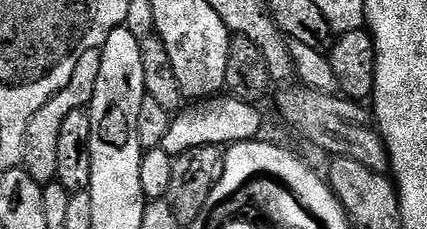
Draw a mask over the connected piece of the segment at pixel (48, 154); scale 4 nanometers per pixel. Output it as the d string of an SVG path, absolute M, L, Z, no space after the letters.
M91 49L82 55L78 55L78 63L74 63L74 75L70 75L70 83L50 99L37 113L30 118L30 124L26 126L26 147L24 148L23 169L41 187L51 185L56 181L58 171L58 134L62 132L62 123L70 111L78 111L91 106L94 87L98 87L98 71L102 67L100 49Z

